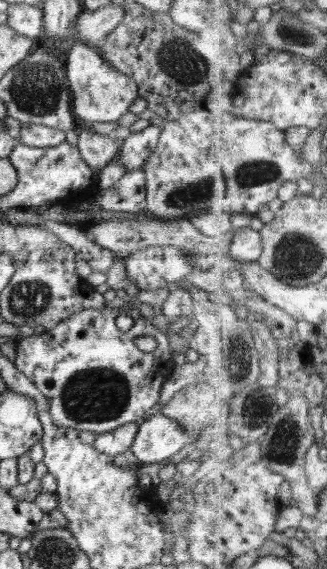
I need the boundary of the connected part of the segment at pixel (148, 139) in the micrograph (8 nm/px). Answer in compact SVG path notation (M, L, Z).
M150 124L139 132L129 133L117 153L118 161L128 169L128 172L135 168L142 168L148 159L148 155L157 146L161 127Z

